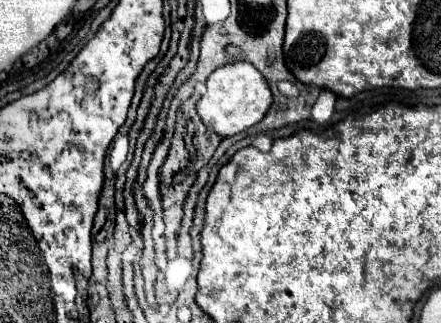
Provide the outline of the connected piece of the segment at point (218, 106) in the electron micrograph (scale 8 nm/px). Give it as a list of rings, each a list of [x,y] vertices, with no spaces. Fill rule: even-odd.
[[[237,61],[223,65],[211,73],[207,79],[207,93],[197,101],[195,109],[205,127],[213,129],[219,137],[231,137],[259,123],[271,103],[273,97],[263,75],[251,63]]]

